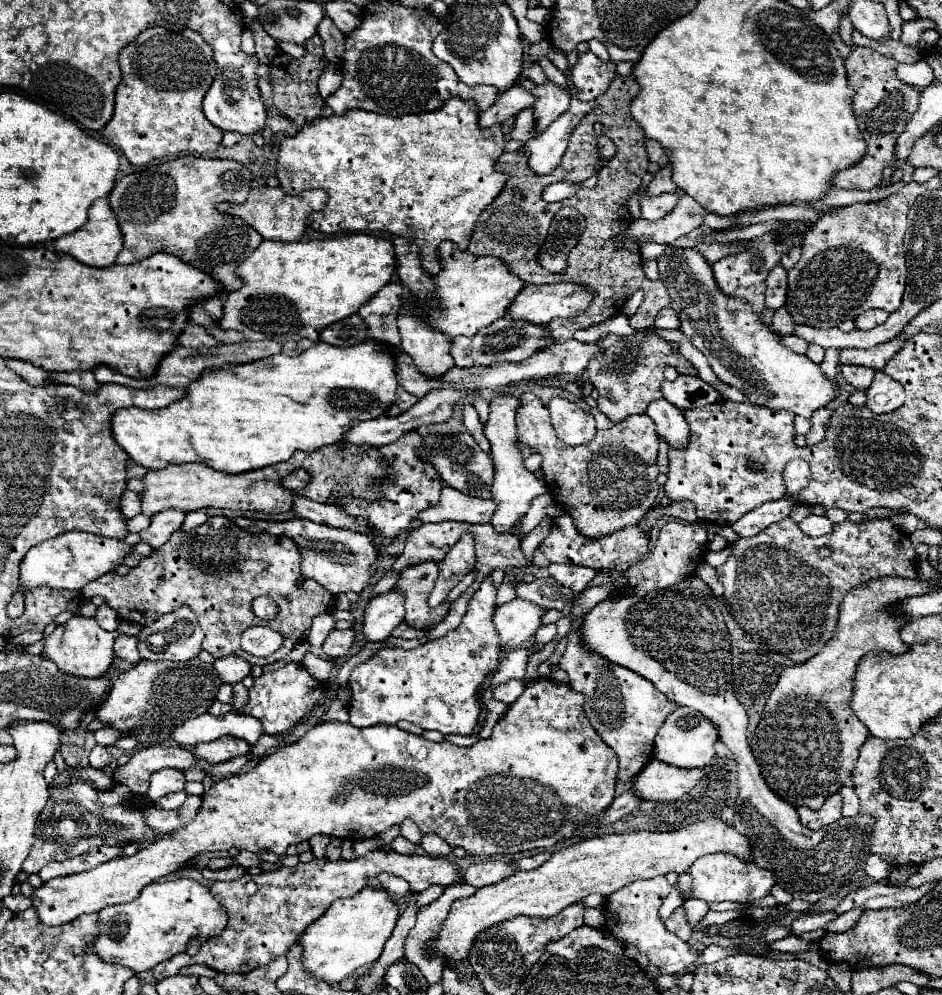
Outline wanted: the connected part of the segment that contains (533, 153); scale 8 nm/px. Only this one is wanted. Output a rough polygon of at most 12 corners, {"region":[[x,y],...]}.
{"region":[[573,85],[569,109],[529,139],[529,169],[547,175],[561,163],[569,135],[593,109]]}

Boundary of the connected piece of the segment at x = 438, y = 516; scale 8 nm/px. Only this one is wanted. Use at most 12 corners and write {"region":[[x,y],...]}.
{"region":[[453,487],[423,511],[423,523],[489,523],[497,503]]}

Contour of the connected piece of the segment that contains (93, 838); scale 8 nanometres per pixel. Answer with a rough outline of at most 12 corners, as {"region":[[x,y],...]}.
{"region":[[85,783],[53,785],[23,871],[95,845],[153,837],[131,807],[101,807]]}

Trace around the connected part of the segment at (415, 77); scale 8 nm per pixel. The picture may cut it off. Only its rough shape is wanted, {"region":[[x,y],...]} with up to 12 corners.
{"region":[[371,1],[345,37],[343,115],[435,111],[497,99],[435,57],[445,19]]}

